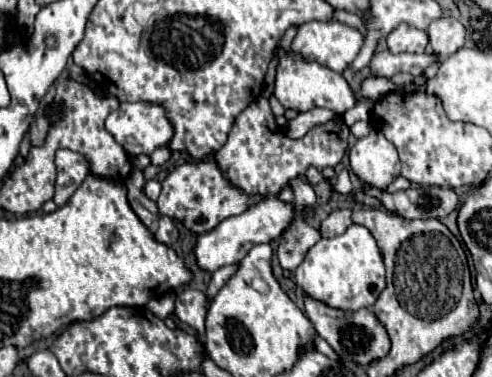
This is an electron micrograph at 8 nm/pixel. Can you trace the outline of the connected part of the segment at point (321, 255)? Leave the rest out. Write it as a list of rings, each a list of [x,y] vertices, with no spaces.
[[[351,225],[343,235],[333,239],[319,239],[309,249],[305,261],[295,269],[295,281],[309,297],[343,313],[373,307],[387,287],[383,255],[369,229],[363,225]]]

